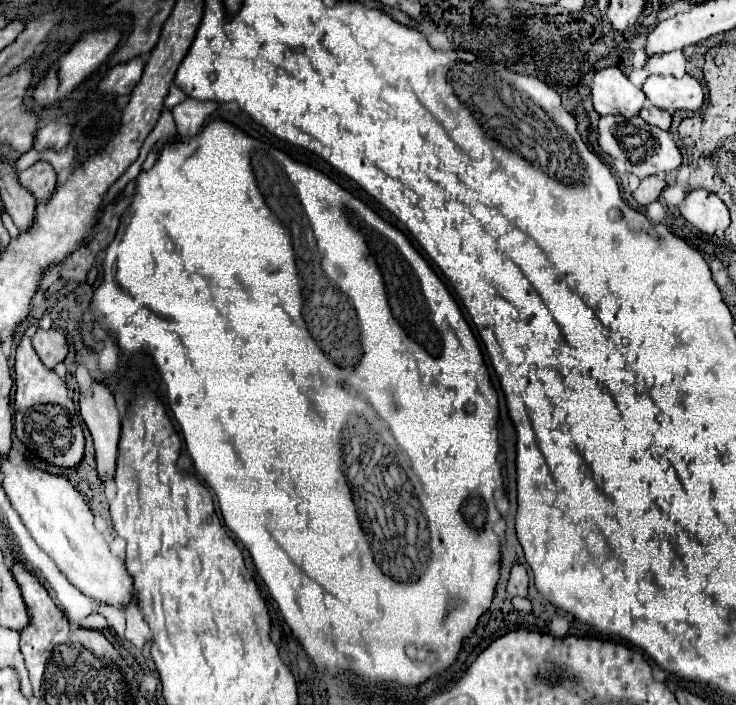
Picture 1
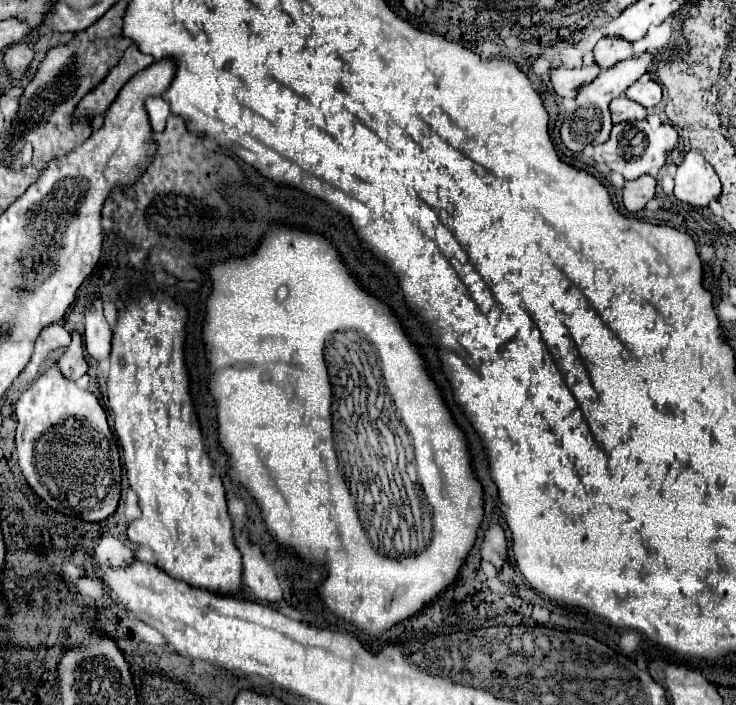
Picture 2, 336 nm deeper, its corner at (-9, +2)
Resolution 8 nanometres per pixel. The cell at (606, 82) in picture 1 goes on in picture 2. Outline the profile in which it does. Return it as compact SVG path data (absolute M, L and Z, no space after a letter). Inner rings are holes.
M580 66L580 68L556 68L552 70L552 86L562 98L576 98L578 90L590 84L600 74L600 66Z

